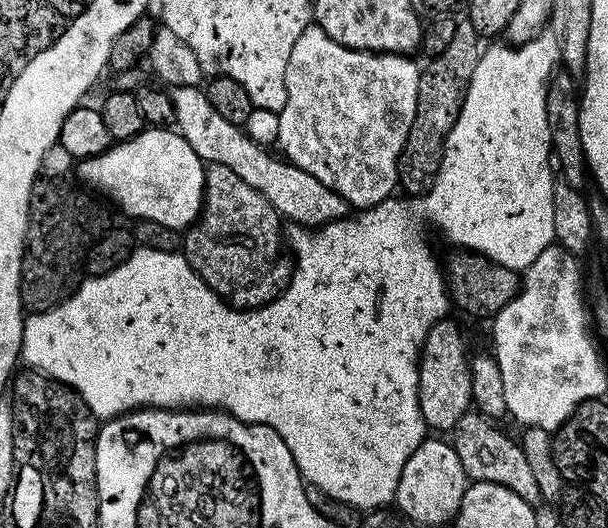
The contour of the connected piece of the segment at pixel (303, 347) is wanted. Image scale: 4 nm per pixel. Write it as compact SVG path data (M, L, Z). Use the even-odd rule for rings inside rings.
M542 31L529 42L504 44L493 45L490 49L488 46L482 52L479 63L471 75L471 83L467 87L467 95L459 111L459 119L455 119L455 127L451 127L445 140L441 166L433 177L429 192L420 199L405 199L409 201L400 201L400 196L394 195L377 205L372 205L370 209L360 210L356 215L346 215L339 221L326 221L316 228L306 227L301 223L294 224L290 228L293 230L290 233L288 230L287 233L293 275L287 288L274 301L268 301L257 309L235 309L223 301L215 291L211 291L211 287L207 287L204 279L189 266L189 262L180 252L168 253L165 249L137 247L123 264L113 265L110 273L105 273L102 277L93 277L90 281L83 282L77 290L74 288L61 304L44 311L30 312L25 317L20 360L24 364L26 361L29 364L26 366L30 370L43 373L75 390L80 397L85 398L85 406L98 419L119 417L123 413L146 407L180 410L186 407L204 407L230 413L235 419L246 421L248 425L266 425L278 433L283 443L287 443L287 451L291 451L291 459L295 459L302 478L308 484L319 487L319 491L331 495L331 499L339 499L362 511L392 506L407 459L411 459L411 455L427 437L427 426L419 411L417 367L421 360L421 348L425 346L425 340L433 326L438 321L446 320L448 313L445 312L451 309L451 298L442 266L439 261L437 265L437 257L425 238L425 221L430 221L443 236L449 237L453 247L482 253L483 256L518 271L524 271L531 263L535 263L535 259L539 259L539 255L543 255L546 247L555 241L555 214L551 208L555 165L551 160L553 140L547 123L547 87L561 59L559 43L553 33Z

